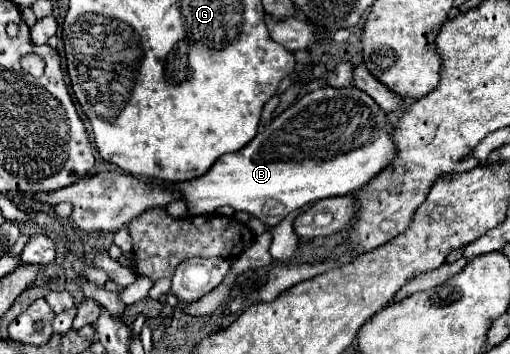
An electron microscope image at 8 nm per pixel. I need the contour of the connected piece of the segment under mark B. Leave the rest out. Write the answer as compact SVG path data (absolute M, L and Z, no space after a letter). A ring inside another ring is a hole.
M354 85L344 89L324 87L312 91L298 99L282 115L272 119L272 123L262 133L258 133L250 141L250 145L236 153L220 157L220 161L216 161L216 165L212 165L212 169L204 177L180 183L178 189L182 191L182 199L188 205L188 215L214 213L218 207L228 205L236 211L246 211L262 219L268 227L274 227L288 213L308 203L336 195L352 195L354 191L362 189L384 167L388 167L396 155L394 143L390 141L384 123L384 111L376 105L372 97L368 97Z

